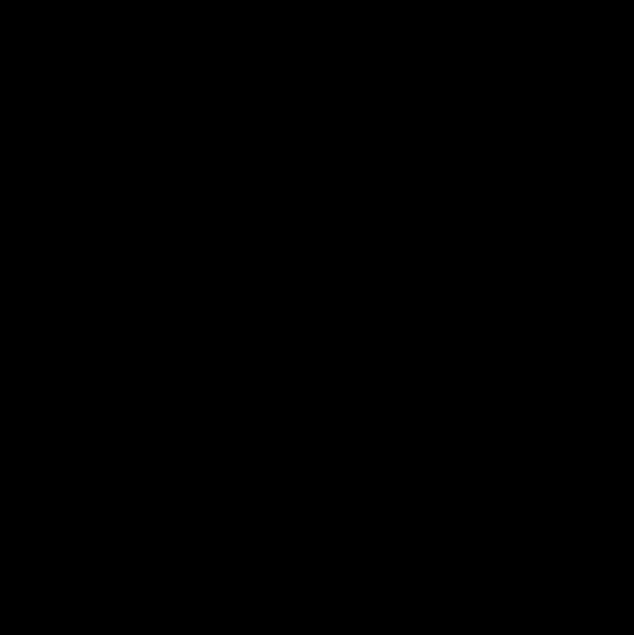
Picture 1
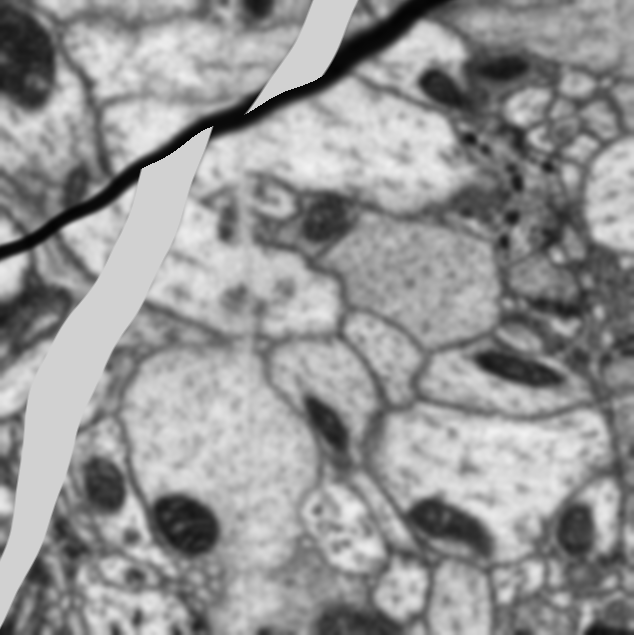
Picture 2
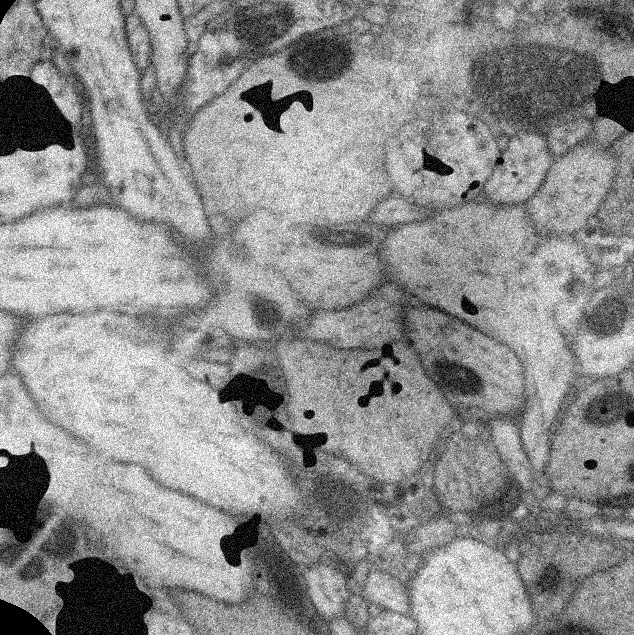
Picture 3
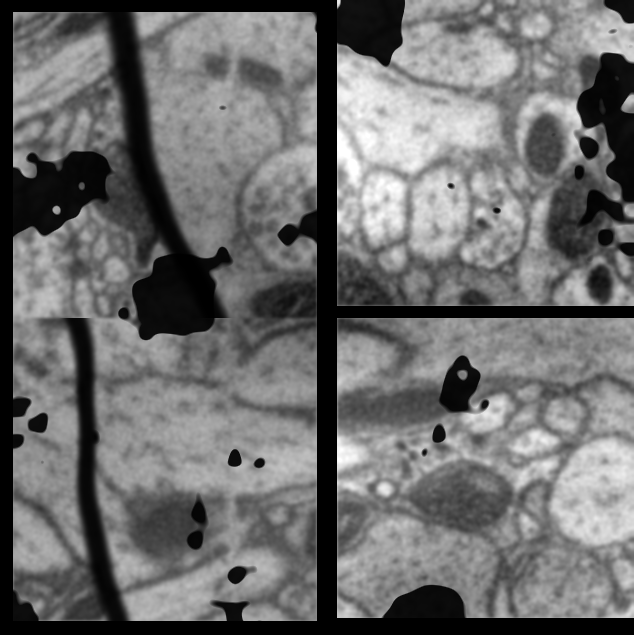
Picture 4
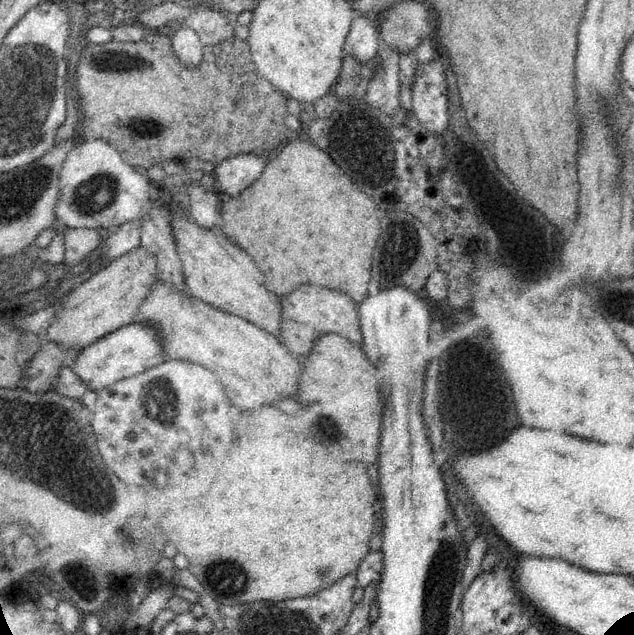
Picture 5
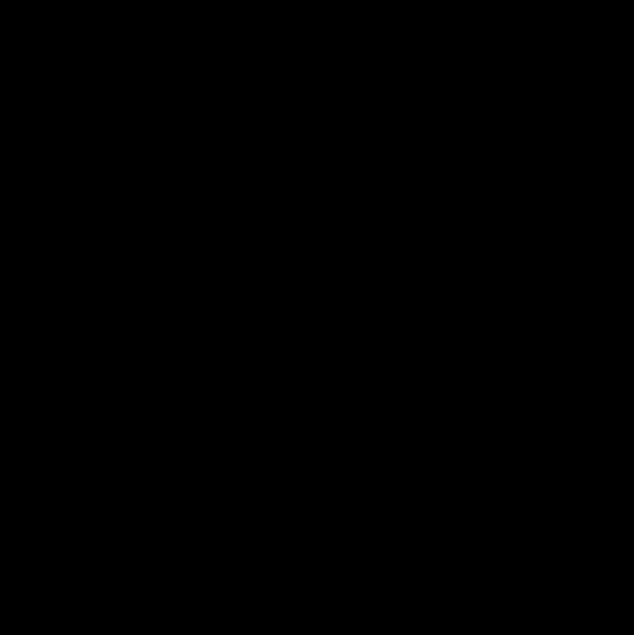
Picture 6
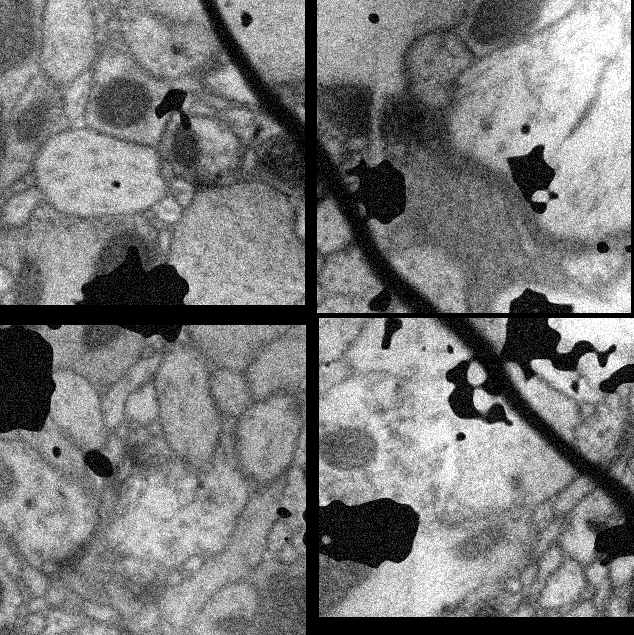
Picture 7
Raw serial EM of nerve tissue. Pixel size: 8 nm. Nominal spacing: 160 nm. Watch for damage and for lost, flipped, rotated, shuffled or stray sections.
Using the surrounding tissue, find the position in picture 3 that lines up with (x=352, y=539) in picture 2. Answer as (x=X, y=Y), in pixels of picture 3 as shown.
(x=469, y=158)

